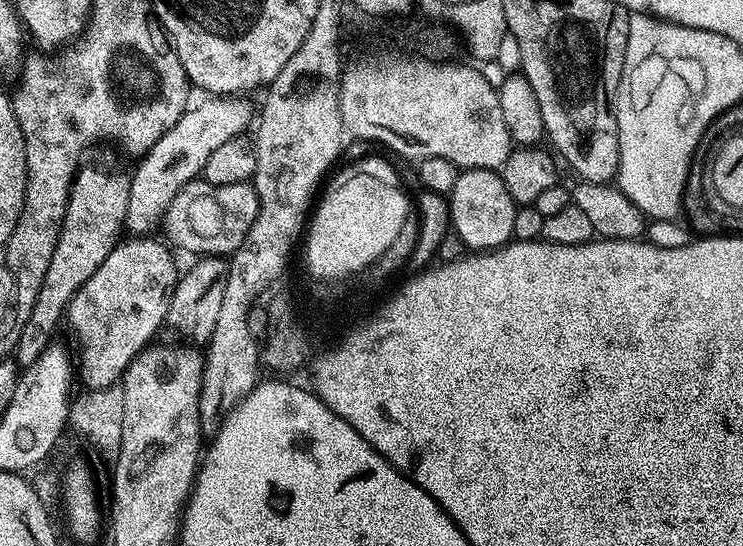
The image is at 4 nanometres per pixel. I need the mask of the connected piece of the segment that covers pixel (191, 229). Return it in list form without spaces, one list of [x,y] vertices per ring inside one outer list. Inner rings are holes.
[[[197,178],[186,186],[182,186],[182,190],[178,190],[174,194],[174,202],[170,202],[170,206],[164,211],[162,228],[164,226],[164,232],[168,235],[167,243],[177,249],[179,249],[178,247],[185,248],[188,252],[196,252],[195,254],[205,256],[227,257],[242,246],[257,214],[258,198],[251,183],[212,184],[206,179]]]

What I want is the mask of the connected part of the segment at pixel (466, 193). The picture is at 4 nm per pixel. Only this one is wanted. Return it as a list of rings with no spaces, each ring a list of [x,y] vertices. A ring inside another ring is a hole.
[[[465,168],[461,171],[454,190],[448,196],[448,209],[452,215],[451,231],[460,235],[468,250],[501,248],[513,239],[514,214],[517,203],[499,171],[490,168]]]

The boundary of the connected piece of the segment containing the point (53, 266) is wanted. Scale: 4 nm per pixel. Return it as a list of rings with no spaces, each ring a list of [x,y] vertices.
[[[81,167],[72,182],[72,190],[68,196],[68,205],[64,221],[58,234],[58,246],[54,246],[54,258],[50,258],[50,267],[46,270],[46,278],[42,278],[42,290],[38,290],[38,298],[34,302],[34,310],[30,310],[30,318],[24,320],[22,334],[18,334],[18,342],[14,349],[14,360],[21,369],[28,368],[42,355],[48,345],[53,343],[56,327],[65,319],[68,303],[72,301],[72,295],[102,266],[106,254],[121,239],[126,225],[126,206],[128,205],[128,181],[129,177],[111,176],[108,172],[103,172],[100,168]]]

